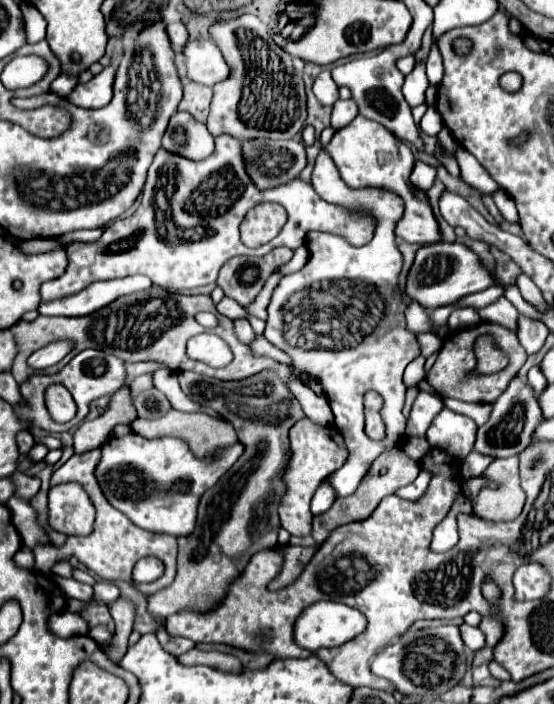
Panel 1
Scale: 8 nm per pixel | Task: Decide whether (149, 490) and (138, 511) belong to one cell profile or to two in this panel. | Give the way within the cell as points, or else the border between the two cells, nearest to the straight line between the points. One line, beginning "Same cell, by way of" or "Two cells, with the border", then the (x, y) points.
Same cell, by way of (149, 502)

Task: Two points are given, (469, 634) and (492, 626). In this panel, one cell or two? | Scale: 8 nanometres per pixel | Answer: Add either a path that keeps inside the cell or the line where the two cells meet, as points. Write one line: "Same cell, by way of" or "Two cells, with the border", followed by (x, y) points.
Two cells, with the border (479, 627), (483, 631), (483, 634), (485, 634), (486, 636), (486, 647)

